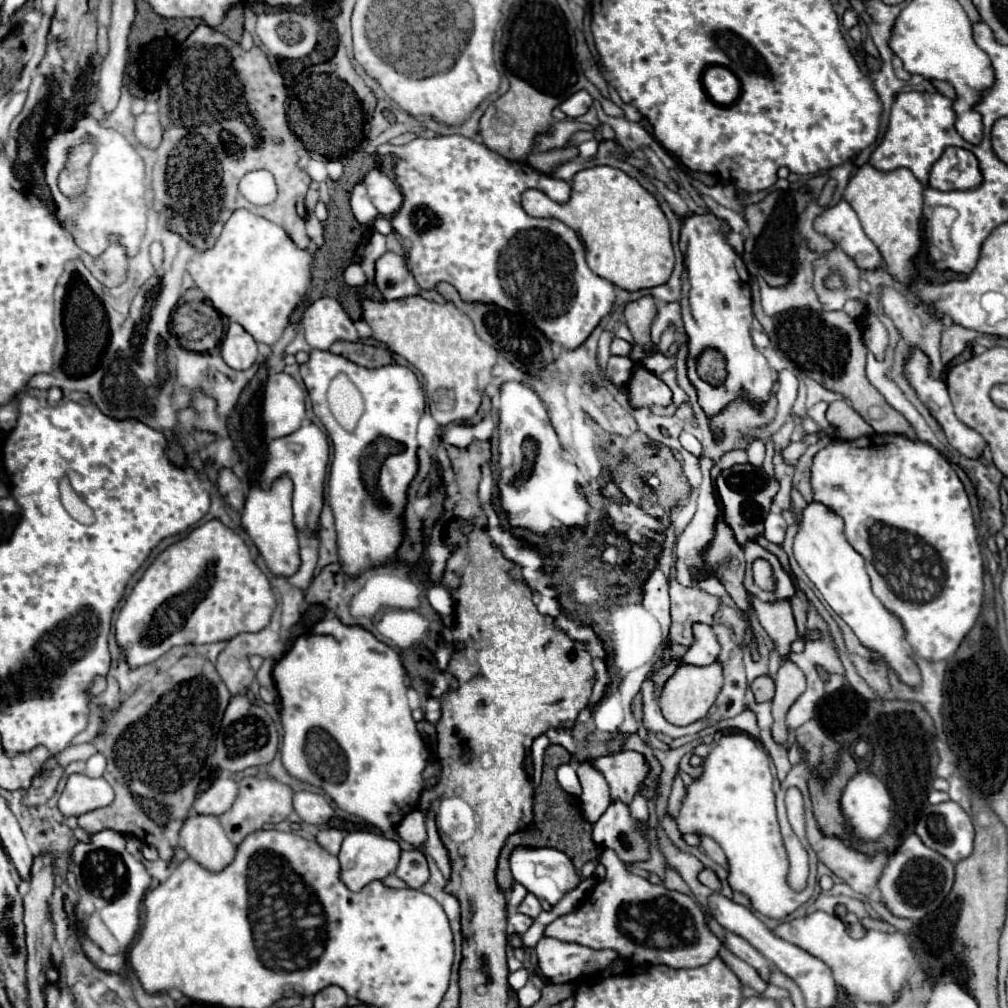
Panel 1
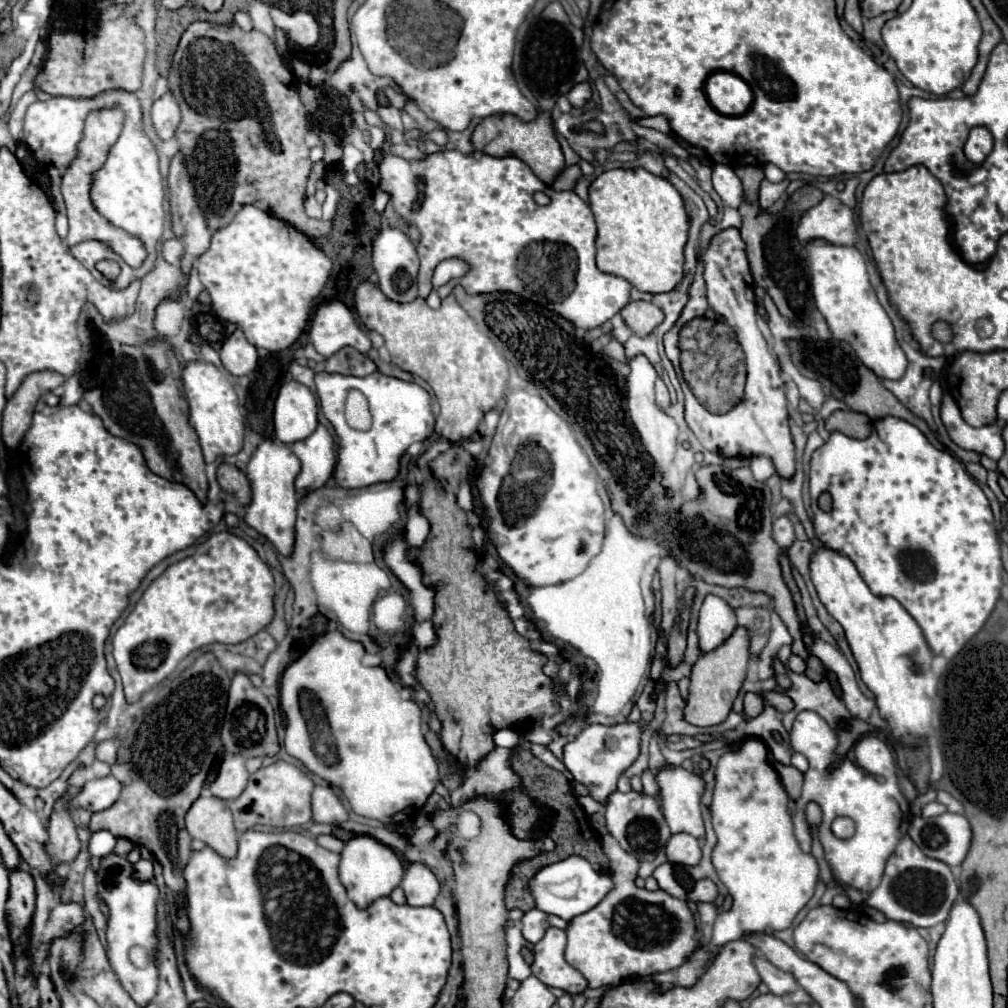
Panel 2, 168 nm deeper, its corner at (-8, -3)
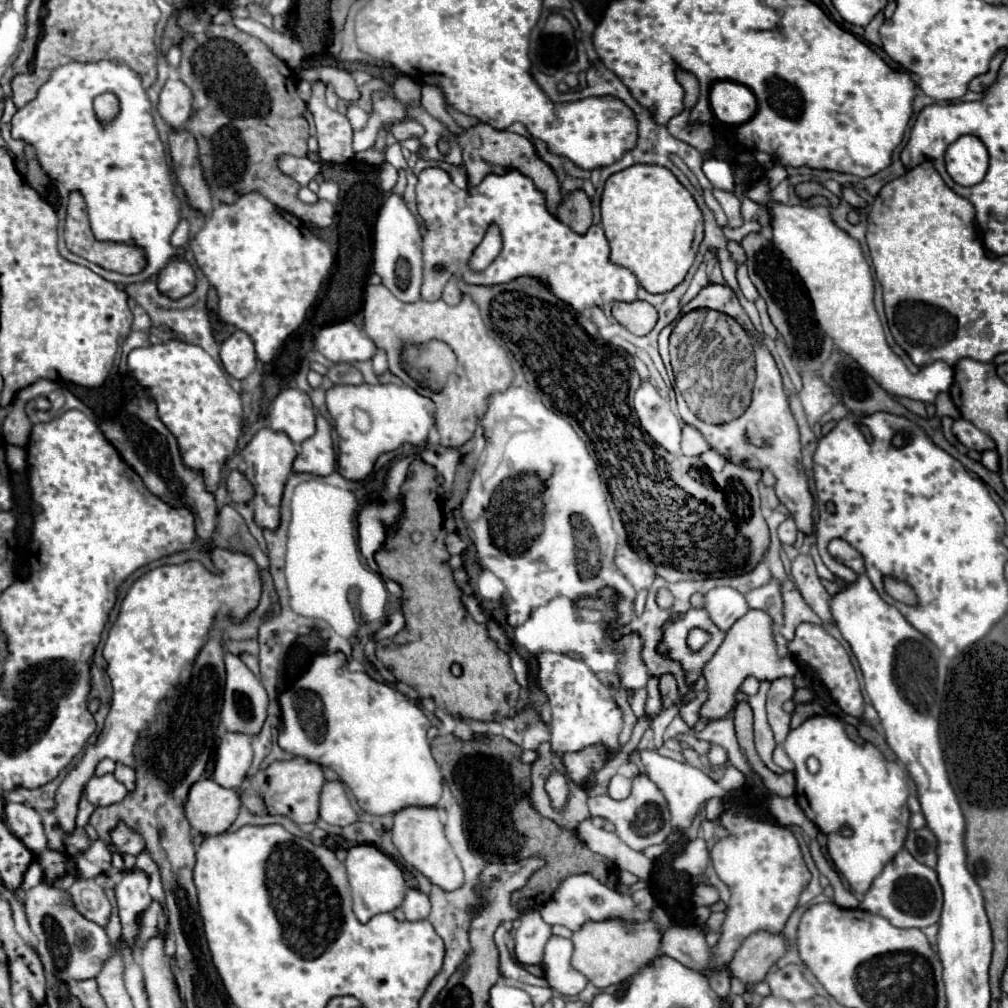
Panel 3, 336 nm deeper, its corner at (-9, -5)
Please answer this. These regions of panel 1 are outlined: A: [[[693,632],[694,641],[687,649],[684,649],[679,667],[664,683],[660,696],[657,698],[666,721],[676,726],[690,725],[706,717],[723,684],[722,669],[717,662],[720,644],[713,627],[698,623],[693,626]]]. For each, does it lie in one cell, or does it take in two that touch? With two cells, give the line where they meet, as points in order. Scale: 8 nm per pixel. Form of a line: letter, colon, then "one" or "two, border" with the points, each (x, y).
A: two, border (716, 662), (714, 661), (703, 666), (680, 663)

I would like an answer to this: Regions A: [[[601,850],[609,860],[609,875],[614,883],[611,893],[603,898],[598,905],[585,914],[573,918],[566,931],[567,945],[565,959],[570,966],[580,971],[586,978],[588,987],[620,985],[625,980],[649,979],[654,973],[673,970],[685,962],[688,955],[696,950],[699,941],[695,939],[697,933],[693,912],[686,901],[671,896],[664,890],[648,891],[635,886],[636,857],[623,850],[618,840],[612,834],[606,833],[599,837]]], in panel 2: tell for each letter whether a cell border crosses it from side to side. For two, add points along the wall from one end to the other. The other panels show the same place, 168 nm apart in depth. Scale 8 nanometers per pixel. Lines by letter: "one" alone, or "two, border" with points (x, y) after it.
A: one

